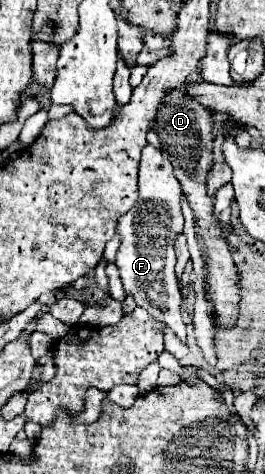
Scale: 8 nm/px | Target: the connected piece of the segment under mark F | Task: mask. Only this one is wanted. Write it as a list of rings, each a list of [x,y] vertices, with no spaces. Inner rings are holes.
[[[152,144],[142,150],[138,192],[138,202],[118,218],[116,232],[120,236],[120,248],[116,254],[116,266],[120,270],[126,294],[134,296],[136,306],[152,314],[166,312],[168,316],[162,316],[162,320],[170,322],[180,316],[182,304],[180,284],[174,274],[174,238],[178,232],[182,232],[184,226],[184,216],[180,210],[182,188],[172,172],[172,164]]]

